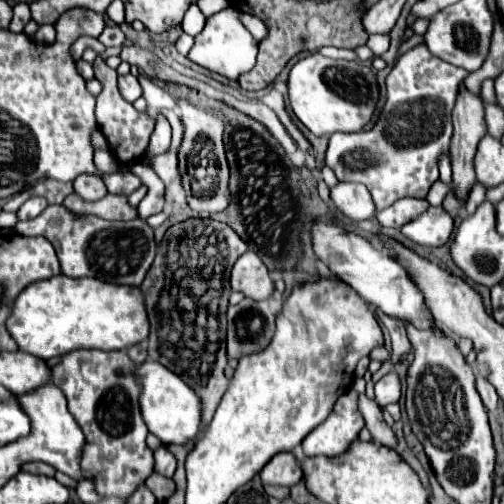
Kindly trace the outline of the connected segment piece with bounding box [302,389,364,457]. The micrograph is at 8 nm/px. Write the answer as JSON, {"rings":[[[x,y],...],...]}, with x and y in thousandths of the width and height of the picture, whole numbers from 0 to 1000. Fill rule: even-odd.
{"rings":[[[694,772],[667,796],[655,823],[607,863],[599,875],[603,907],[667,907],[687,899],[718,847],[722,831],[710,815],[710,780]]]}

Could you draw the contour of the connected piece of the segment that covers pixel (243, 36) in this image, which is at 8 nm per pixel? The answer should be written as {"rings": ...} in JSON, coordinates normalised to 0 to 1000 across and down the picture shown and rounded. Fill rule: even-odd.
{"rings":[[[448,14],[444,22],[421,30],[409,38],[409,50],[401,65],[389,69],[389,85],[373,105],[373,117],[389,129],[417,137],[425,145],[437,145],[452,157],[472,157],[476,145],[488,145],[504,133],[512,105],[512,81],[500,73],[500,65],[480,50],[476,22],[464,14]]]}

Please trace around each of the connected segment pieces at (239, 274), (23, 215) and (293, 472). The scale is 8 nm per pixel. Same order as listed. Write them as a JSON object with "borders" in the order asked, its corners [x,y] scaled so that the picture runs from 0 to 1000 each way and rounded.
{"borders":[[[[488,498],[460,530],[456,542],[456,573],[484,581],[496,593],[532,593],[544,581],[544,558],[532,546],[528,526],[504,506],[504,498]]],[[[60,391],[60,395],[40,411],[36,435],[40,435],[40,438],[48,438],[48,435],[67,435],[67,431],[79,427],[83,415],[91,415],[91,411],[95,411],[91,395],[83,395],[83,391]]],[[[552,899],[536,911],[536,919],[528,919],[528,927],[516,935],[520,958],[536,958],[536,962],[587,962],[599,950],[603,935],[595,915],[587,911],[583,899]]]]}

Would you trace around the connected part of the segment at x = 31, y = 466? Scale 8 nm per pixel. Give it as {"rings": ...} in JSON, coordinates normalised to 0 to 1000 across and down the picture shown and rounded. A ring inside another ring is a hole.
{"rings":[[[60,915],[60,919],[48,919],[40,935],[56,935],[56,938],[79,938],[79,942],[95,942],[95,946],[107,946],[111,931],[99,927],[95,919],[83,919],[83,915]]]}

